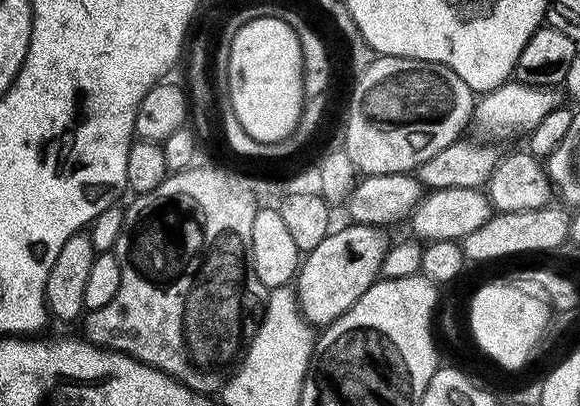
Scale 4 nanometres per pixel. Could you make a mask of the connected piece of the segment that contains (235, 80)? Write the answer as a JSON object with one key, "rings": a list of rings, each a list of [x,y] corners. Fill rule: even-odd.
{"rings":[[[263,17],[252,19],[234,33],[231,56],[228,65],[228,84],[232,94],[232,108],[235,109],[237,120],[249,137],[258,142],[282,141],[296,128],[299,121],[304,118],[302,102],[307,101],[306,89],[302,72],[301,44],[296,32],[282,18]]]}

